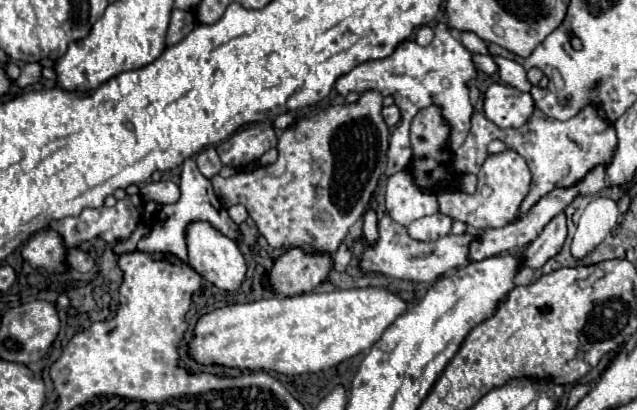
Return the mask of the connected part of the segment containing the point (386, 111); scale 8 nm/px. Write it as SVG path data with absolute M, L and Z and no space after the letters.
M390 105L390 107L382 109L382 117L384 117L384 121L386 121L388 127L394 127L400 121L400 111L398 111L396 105Z

